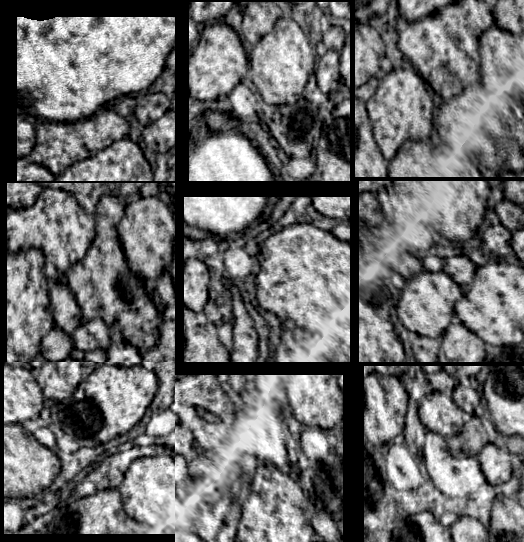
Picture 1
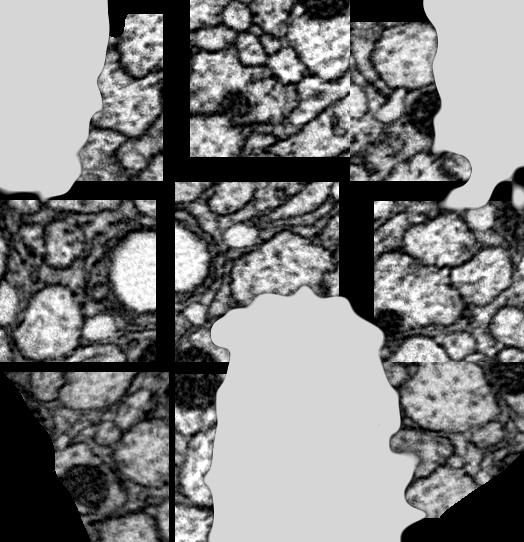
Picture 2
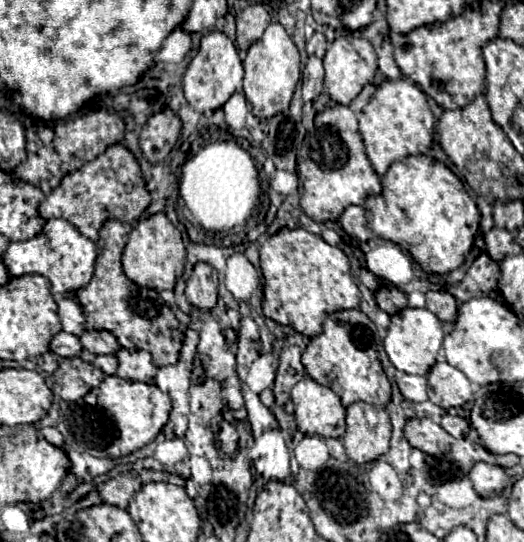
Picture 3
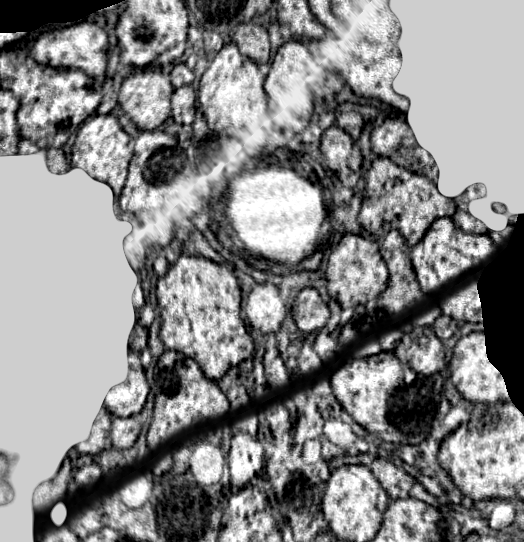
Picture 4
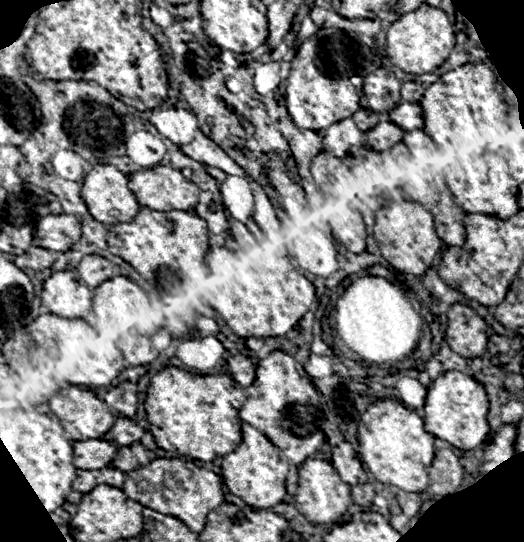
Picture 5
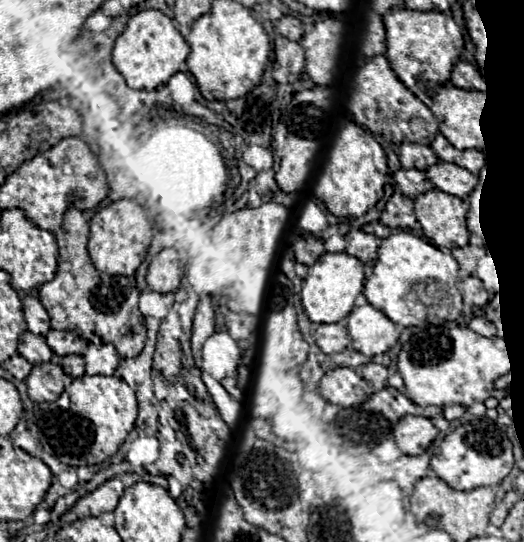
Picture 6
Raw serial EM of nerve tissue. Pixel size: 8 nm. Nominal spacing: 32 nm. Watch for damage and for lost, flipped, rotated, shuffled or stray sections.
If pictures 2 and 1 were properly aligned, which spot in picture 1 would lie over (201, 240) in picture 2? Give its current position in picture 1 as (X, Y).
(220, 231)

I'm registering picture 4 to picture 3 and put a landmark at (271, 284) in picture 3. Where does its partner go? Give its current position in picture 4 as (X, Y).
(235, 318)

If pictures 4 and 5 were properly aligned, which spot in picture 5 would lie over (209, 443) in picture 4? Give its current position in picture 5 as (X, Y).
(159, 159)

